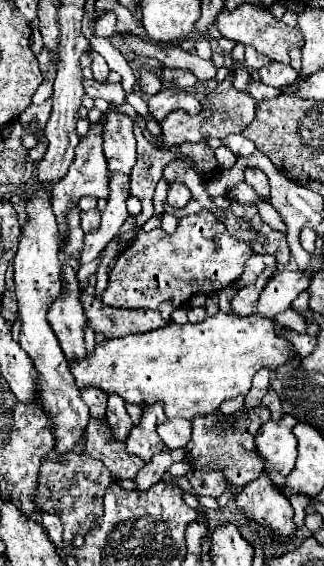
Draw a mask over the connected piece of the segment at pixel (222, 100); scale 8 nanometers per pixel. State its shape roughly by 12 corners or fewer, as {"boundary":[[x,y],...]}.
{"boundary":[[232,70],[198,116],[174,110],[162,146],[226,138],[256,116],[256,100],[232,86]]}

